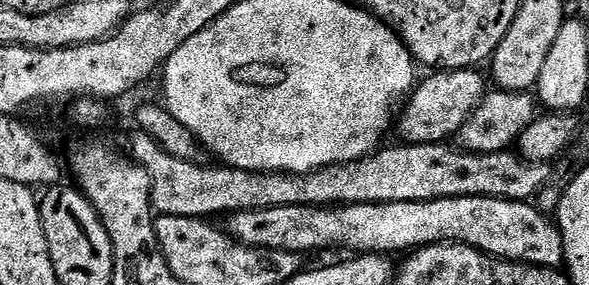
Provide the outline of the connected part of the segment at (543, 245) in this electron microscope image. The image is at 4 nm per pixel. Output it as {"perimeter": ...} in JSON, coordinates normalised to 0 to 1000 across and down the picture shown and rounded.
{"perimeter":[[[771,691],[769,698],[728,698],[708,712],[654,712],[652,719],[479,719],[436,740],[394,747],[384,765],[384,814],[424,874],[469,874],[520,895],[540,874],[598,874],[603,895],[647,888],[689,891],[716,874],[722,860],[795,860],[846,902],[851,916],[881,916],[886,930],[910,930],[920,944],[949,944],[958,926],[959,853],[952,839],[947,786],[902,705],[866,705],[856,691]]]}

